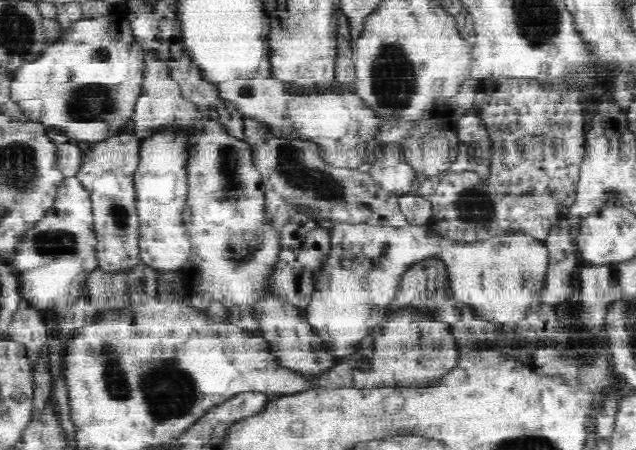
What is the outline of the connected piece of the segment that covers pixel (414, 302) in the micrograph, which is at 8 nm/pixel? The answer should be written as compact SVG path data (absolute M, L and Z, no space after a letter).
M428 257L418 261L418 268L408 269L408 274L404 274L404 278L399 279L398 288L394 292L392 302L388 302L388 310L402 310L420 312L422 317L430 318L430 320L440 320L444 324L456 324L458 316L460 316L460 300L453 295L452 284L448 282L448 267L444 268L444 264L436 257Z

